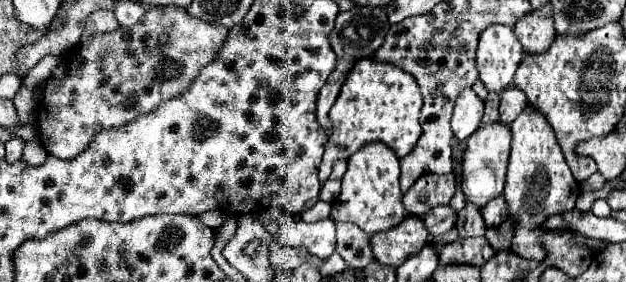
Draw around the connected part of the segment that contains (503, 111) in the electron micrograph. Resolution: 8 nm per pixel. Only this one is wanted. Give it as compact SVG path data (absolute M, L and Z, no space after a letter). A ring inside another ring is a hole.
M513 85L509 89L505 89L505 93L501 95L501 105L499 105L499 119L497 123L501 125L511 125L517 115L525 109L525 95L517 89L513 89Z

